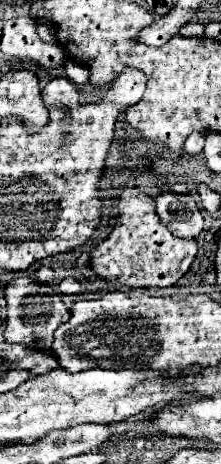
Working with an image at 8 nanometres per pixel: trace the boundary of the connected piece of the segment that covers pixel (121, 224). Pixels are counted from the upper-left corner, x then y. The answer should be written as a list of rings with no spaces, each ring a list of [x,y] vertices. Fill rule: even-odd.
[[[126,188],[124,192],[120,192],[114,198],[114,206],[108,214],[112,214],[114,222],[112,222],[112,232],[108,234],[108,240],[102,240],[100,246],[91,254],[90,266],[94,274],[100,280],[106,282],[114,282],[120,284],[124,288],[166,288],[166,286],[174,286],[188,270],[190,264],[196,258],[198,252],[198,244],[196,240],[184,240],[184,238],[176,238],[160,220],[158,214],[154,210],[154,198],[146,196],[144,190],[140,188]]]

